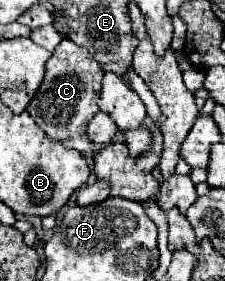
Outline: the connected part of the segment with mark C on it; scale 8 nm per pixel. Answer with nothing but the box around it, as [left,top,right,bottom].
[27,40,103,156]

